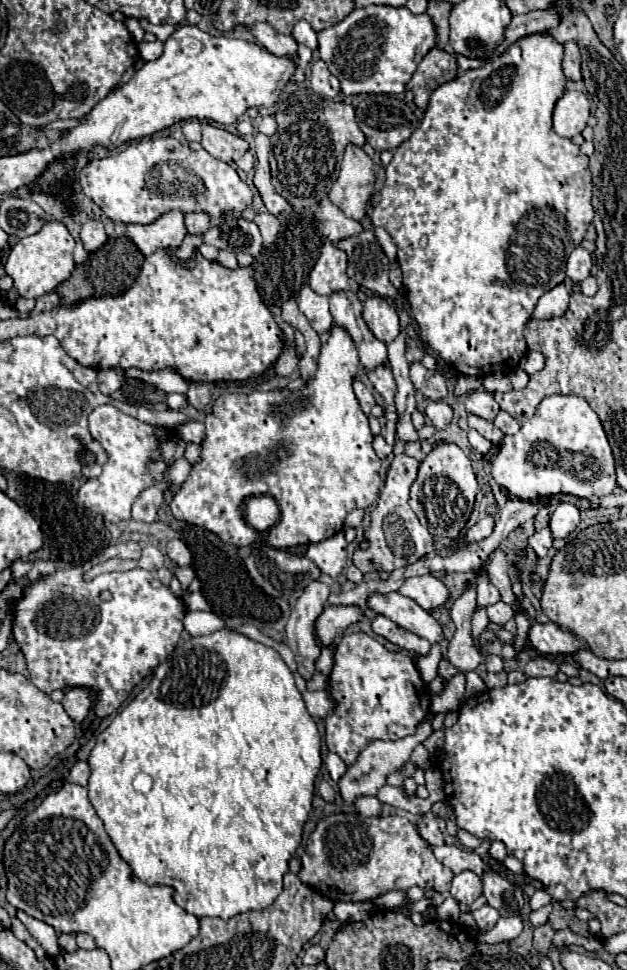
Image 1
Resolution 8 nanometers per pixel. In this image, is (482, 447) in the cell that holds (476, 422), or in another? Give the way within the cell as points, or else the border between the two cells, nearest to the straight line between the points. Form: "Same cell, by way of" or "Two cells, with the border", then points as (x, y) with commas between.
Two cells, with the border (469, 429), (478, 431), (486, 440), (493, 443), (494, 447)

